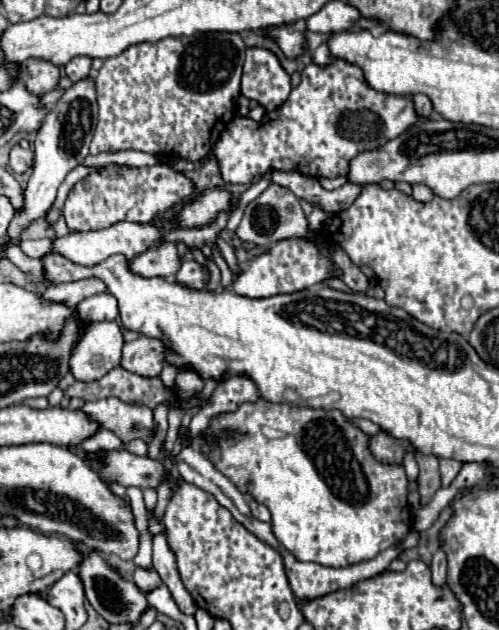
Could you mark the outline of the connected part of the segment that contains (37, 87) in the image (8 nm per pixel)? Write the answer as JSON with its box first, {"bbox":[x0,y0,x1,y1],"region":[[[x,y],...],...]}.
{"bbox":[27,59,59,95],"region":[[[27,59],[27,89],[35,95],[45,95],[59,83],[59,69],[45,59]]]}

